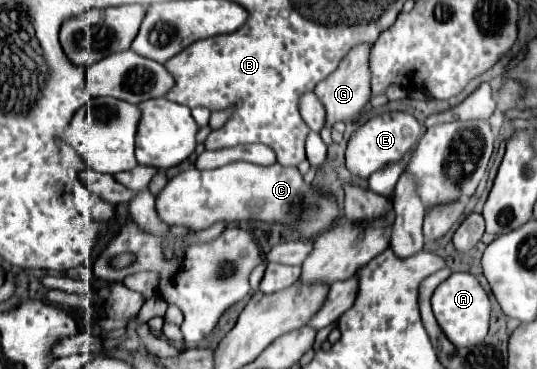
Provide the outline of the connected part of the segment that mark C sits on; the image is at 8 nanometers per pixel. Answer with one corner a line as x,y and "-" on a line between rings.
245,161
209,171
199,171
193,167
175,175
155,197
155,209
163,223
185,225
193,231
207,229
215,221
257,219
297,227
297,231
301,231
305,237
315,237
339,217
337,201
331,197
321,197
311,185
305,185
297,167
281,167
279,163
261,167

